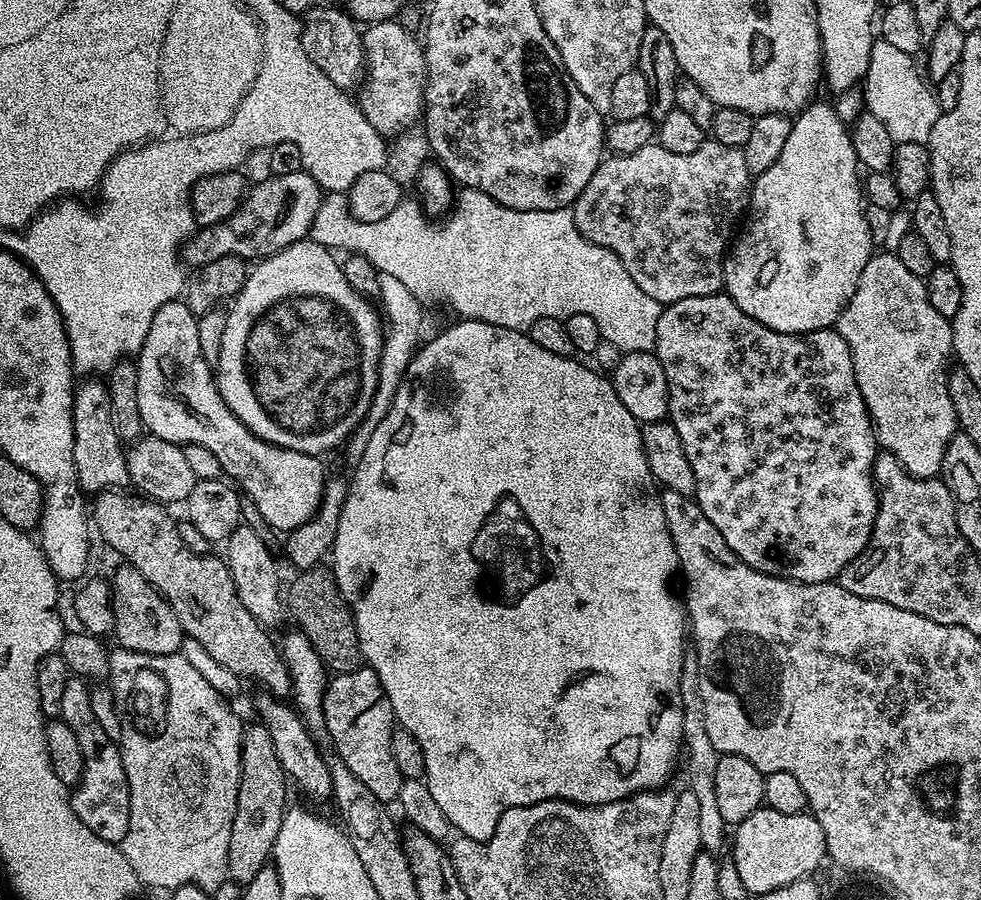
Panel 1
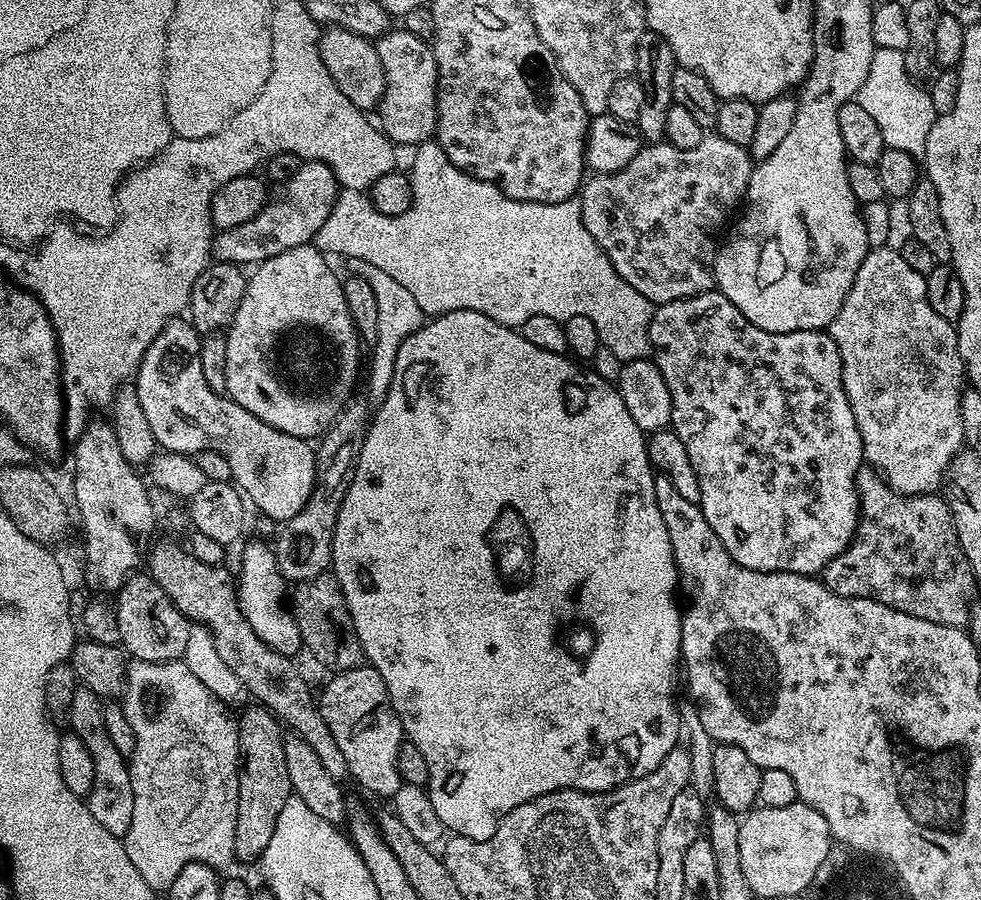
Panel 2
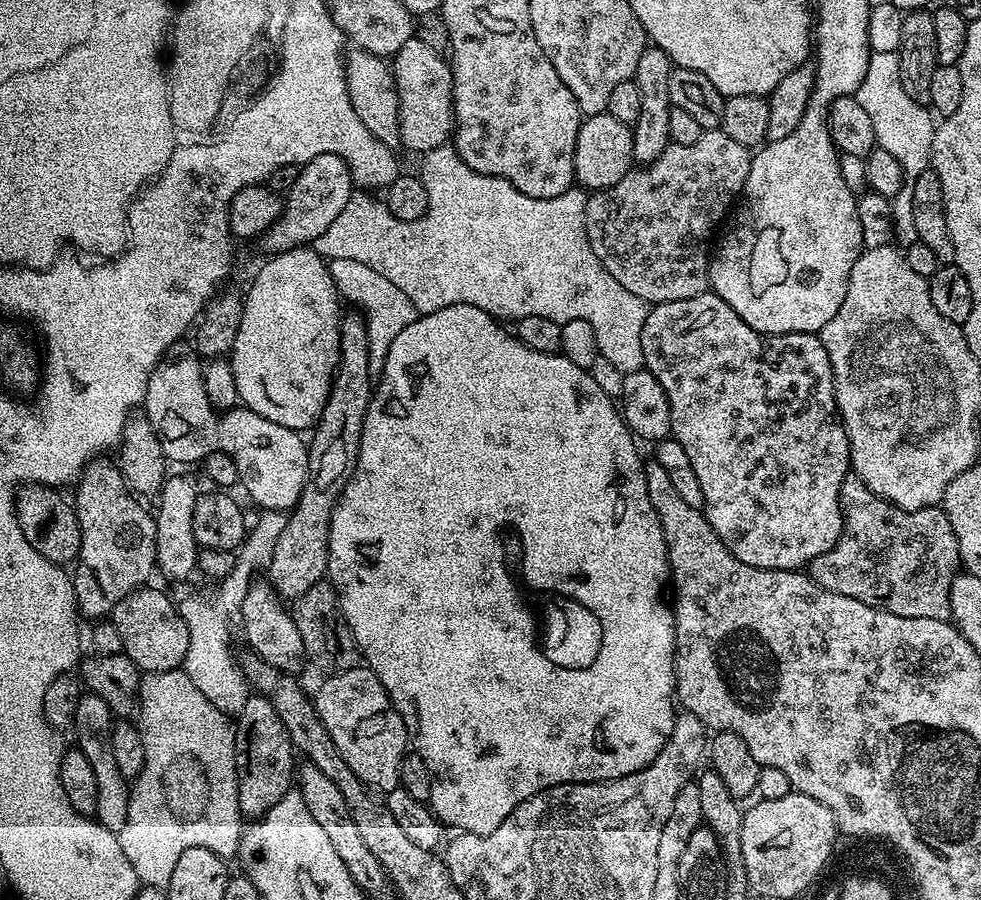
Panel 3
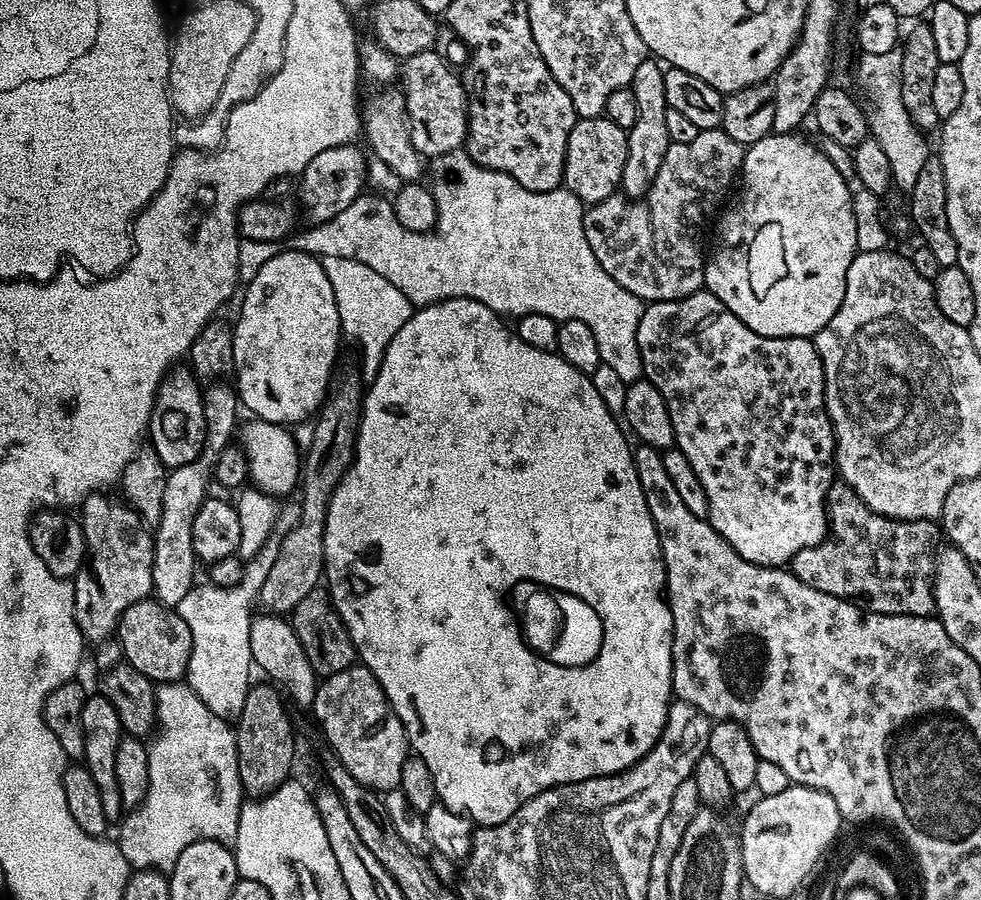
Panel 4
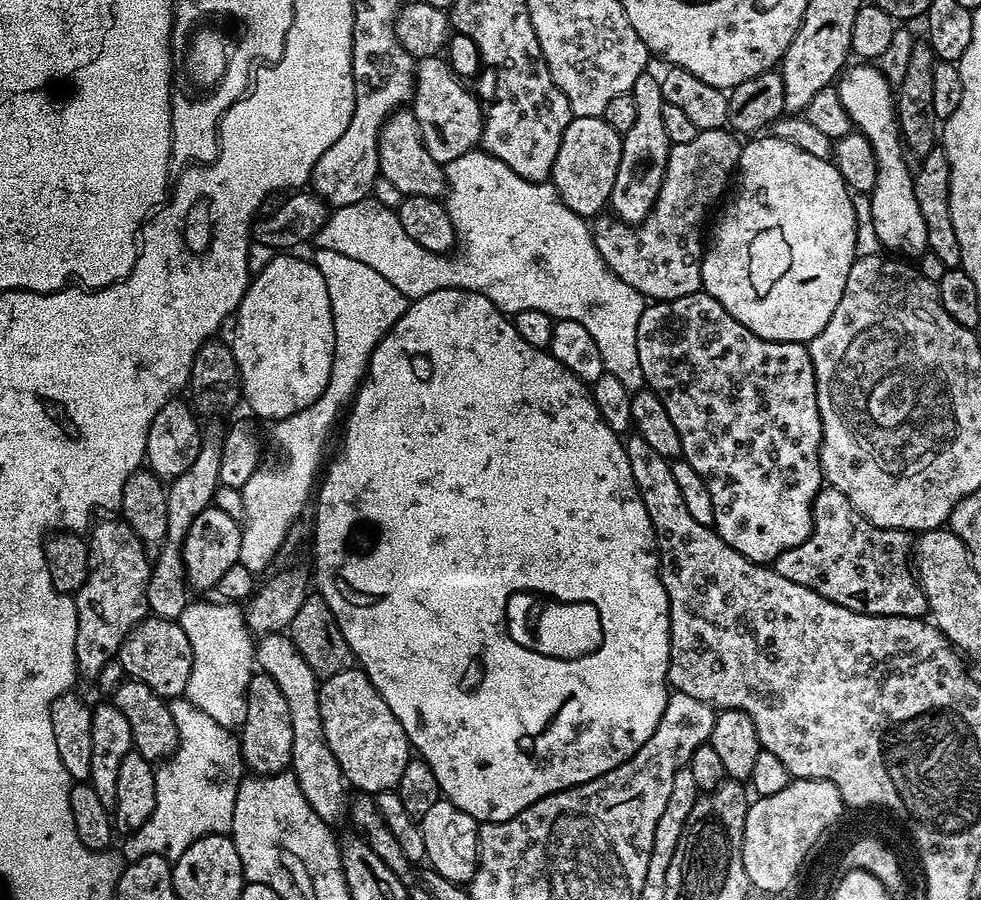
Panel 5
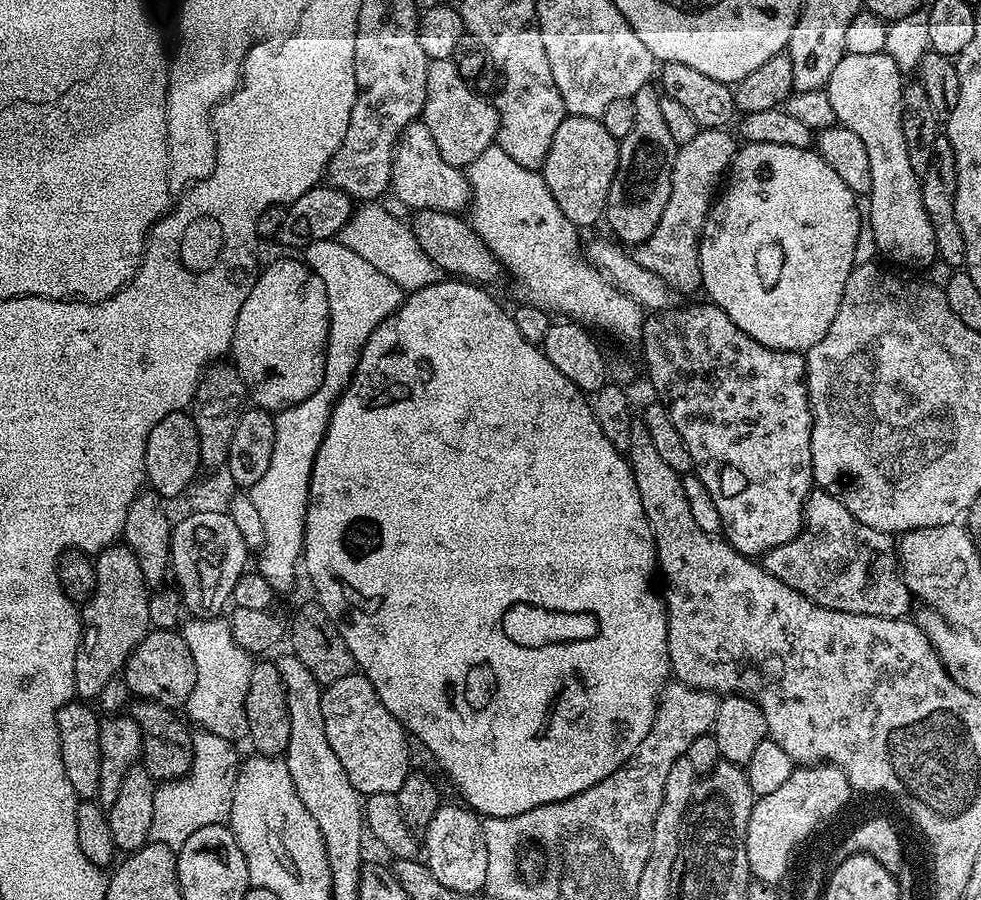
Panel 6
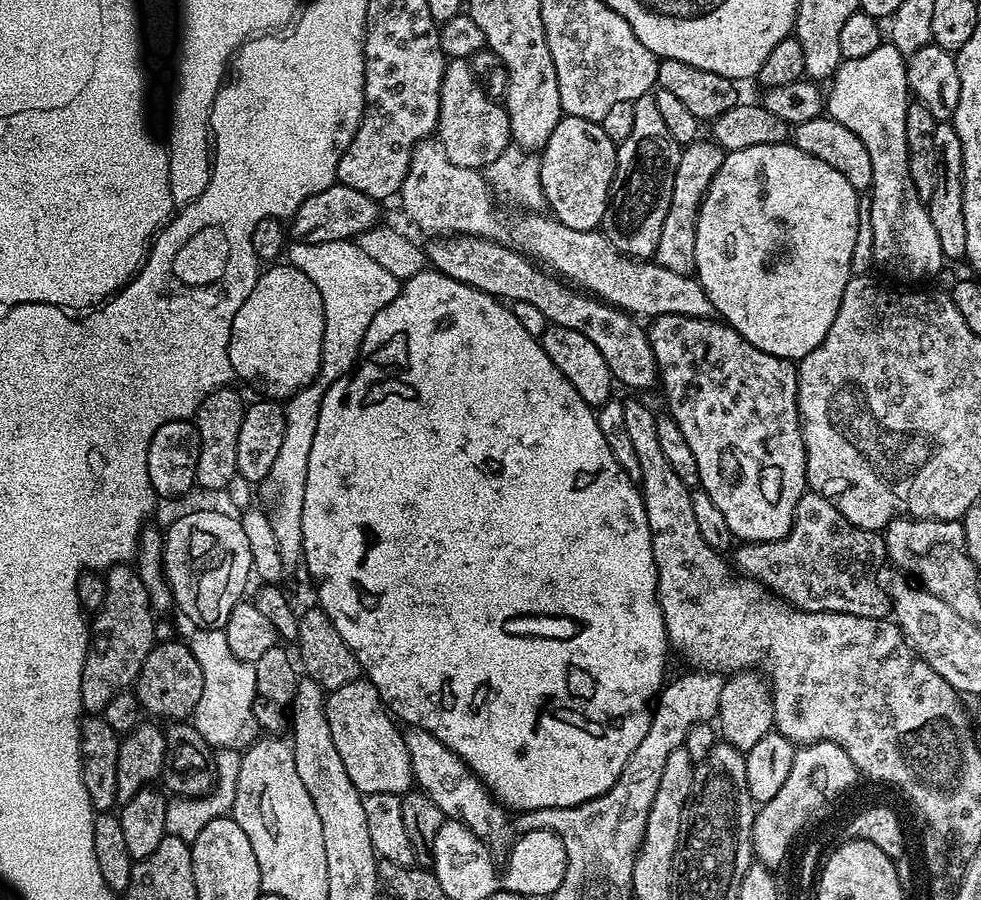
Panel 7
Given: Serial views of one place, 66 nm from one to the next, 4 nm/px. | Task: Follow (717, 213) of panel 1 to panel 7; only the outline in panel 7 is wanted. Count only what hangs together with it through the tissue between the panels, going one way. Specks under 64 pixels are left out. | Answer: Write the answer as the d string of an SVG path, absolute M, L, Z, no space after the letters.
M697 138L680 153L678 170L674 174L672 205L666 214L666 222L662 226L662 238L658 238L654 257L655 263L666 266L666 270L674 270L674 274L691 276L696 271L694 234L700 213L700 203L708 192L714 174L718 174L718 166L722 166L725 155L724 149L708 138Z

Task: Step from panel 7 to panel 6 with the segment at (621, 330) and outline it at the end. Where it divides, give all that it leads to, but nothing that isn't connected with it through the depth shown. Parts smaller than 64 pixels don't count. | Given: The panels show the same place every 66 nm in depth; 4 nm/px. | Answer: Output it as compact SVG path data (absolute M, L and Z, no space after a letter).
M419 209L413 216L415 218L411 220L410 227L419 248L435 265L439 266L443 273L481 286L489 286L488 284L496 281L500 276L503 277L503 264L463 217L457 213L424 209Z

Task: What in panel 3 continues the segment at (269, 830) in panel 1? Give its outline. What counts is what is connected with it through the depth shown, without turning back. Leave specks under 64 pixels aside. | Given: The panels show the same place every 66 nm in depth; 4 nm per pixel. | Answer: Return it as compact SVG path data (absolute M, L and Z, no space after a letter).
M259 694L249 695L246 706L235 713L236 730L236 773L238 774L238 806L241 817L259 818L266 815L270 806L278 802L293 787L294 749L278 710L274 710L271 700Z

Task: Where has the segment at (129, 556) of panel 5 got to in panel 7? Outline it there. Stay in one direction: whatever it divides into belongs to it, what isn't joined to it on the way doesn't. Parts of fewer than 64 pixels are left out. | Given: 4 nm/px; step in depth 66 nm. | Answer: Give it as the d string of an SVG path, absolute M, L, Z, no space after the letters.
M117 566L107 569L104 582L104 604L91 617L90 647L82 666L80 706L88 714L103 713L115 695L135 685L142 662L156 642L155 628L158 624L149 608L146 588L137 573L131 567Z

